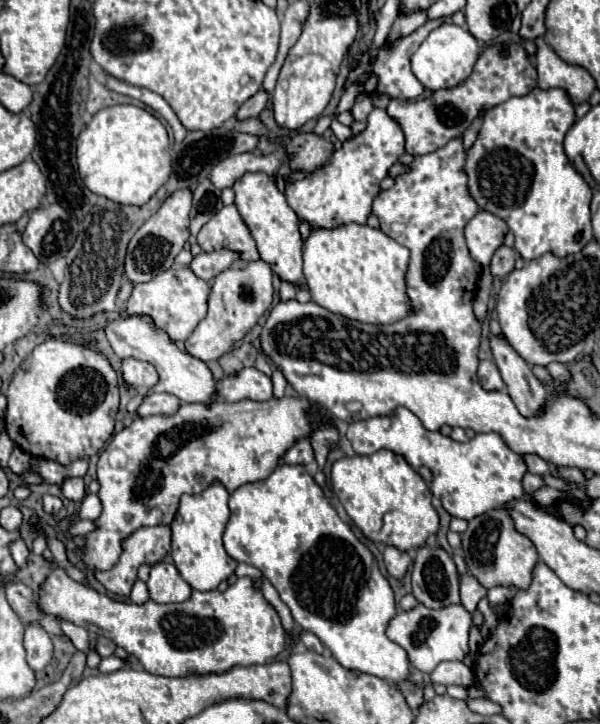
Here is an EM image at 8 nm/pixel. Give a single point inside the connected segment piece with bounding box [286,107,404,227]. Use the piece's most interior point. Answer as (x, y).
(341, 191)

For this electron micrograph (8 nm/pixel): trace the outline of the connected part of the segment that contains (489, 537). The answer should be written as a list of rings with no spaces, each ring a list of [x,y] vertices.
[[[492,509],[474,517],[468,523],[468,529],[460,537],[462,537],[462,555],[466,561],[468,573],[472,573],[484,589],[498,587],[498,585],[516,587],[516,589],[530,587],[538,553],[530,539],[516,533],[514,523],[506,509]]]

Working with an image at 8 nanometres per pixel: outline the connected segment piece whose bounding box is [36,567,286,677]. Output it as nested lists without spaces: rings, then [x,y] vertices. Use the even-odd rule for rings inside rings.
[[[56,567],[56,569],[48,575],[48,579],[40,585],[40,591],[36,593],[36,605],[38,605],[38,609],[42,611],[40,625],[42,625],[42,621],[44,621],[44,623],[48,623],[48,621],[50,621],[50,623],[60,623],[60,619],[64,619],[64,621],[70,621],[70,623],[74,623],[74,625],[78,625],[78,627],[86,627],[92,635],[104,635],[104,637],[112,639],[118,647],[122,647],[128,655],[134,655],[134,657],[144,665],[144,669],[146,669],[148,673],[152,673],[152,675],[162,675],[162,677],[188,677],[188,675],[212,675],[212,673],[222,675],[222,673],[228,673],[230,669],[234,669],[234,667],[238,667],[238,665],[242,665],[242,667],[248,667],[248,665],[264,665],[264,663],[268,663],[272,657],[276,657],[276,655],[286,647],[286,631],[284,631],[282,623],[280,623],[280,617],[276,615],[276,611],[272,609],[272,605],[262,597],[262,591],[252,585],[252,579],[250,579],[250,577],[238,579],[238,581],[236,581],[234,585],[230,585],[226,591],[192,591],[192,597],[190,597],[188,601],[184,601],[184,603],[160,605],[160,603],[156,603],[156,601],[150,599],[150,601],[146,601],[144,605],[136,605],[136,603],[112,601],[112,599],[108,599],[106,595],[96,593],[92,587],[82,585],[82,583],[70,579],[64,569]]]

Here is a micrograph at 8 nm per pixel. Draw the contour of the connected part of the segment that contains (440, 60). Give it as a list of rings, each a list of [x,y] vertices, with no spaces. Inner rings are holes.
[[[444,23],[438,29],[434,29],[418,47],[418,51],[412,55],[412,73],[430,91],[452,89],[468,79],[478,59],[478,53],[480,53],[478,43],[466,29],[454,23]]]

